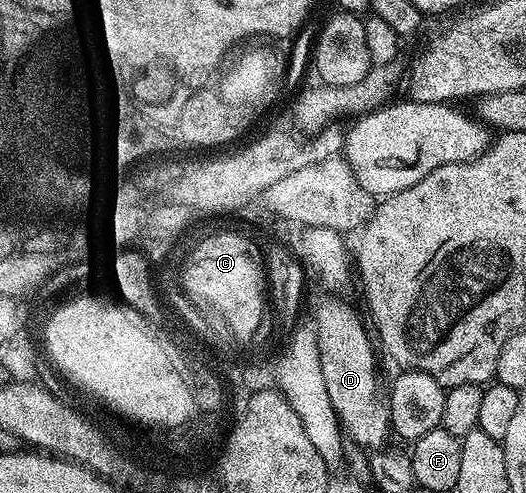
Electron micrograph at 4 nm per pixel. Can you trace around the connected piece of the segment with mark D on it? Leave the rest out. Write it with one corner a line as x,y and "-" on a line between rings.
347,303
341,307
322,307
319,326
323,336
321,377
325,377
325,393
329,393
340,426
346,436
361,447
386,448
387,438
393,435
391,409
384,392
383,395
379,392
379,367
375,364
377,347
372,336
369,331
367,336
366,329

